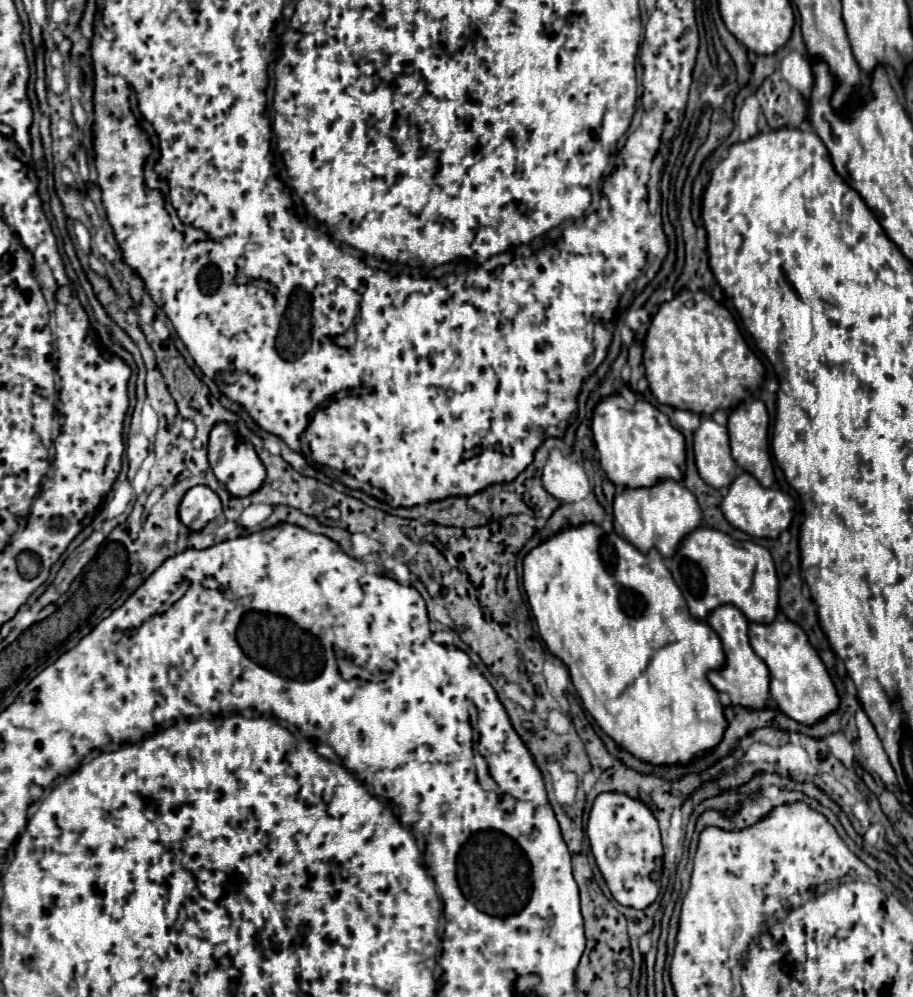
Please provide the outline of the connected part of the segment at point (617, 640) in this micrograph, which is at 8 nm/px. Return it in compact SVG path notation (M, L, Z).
M601 525L599 527L579 527L579 531L567 531L567 535L551 537L549 541L541 543L525 557L523 585L527 591L529 605L533 609L541 639L545 641L549 651L567 665L573 685L583 701L583 707L591 713L591 717L601 727L601 731L607 733L623 751L635 755L637 759L641 759L645 763L651 763L651 765L677 765L677 763L687 765L689 761L707 755L721 743L723 733L727 729L727 719L723 713L725 707L721 705L715 687L711 687L707 673L713 669L721 669L725 663L725 655L723 655L723 649L721 649L721 643L719 643L719 637L715 635L715 631L711 631L711 627L705 621L697 621L693 617L689 619L687 603L685 603L679 587L671 579L671 573L665 567L663 557L659 555L657 549L651 549L647 555L643 555L631 543L621 539L613 529L605 529Z

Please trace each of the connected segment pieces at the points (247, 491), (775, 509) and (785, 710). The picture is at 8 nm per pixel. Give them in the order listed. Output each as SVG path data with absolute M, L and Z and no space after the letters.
M217 423L213 427L213 431L209 435L209 447L207 449L209 449L209 465L215 473L215 477L225 485L225 489L233 497L247 497L263 485L265 467L263 467L263 463L259 463L255 449L251 447L251 443L247 443L245 439L235 435L231 431L231 427L227 427L225 423Z
M741 473L731 483L729 493L721 503L721 509L723 509L725 519L733 527L737 527L737 529L741 529L753 537L763 537L763 539L777 539L781 535L781 531L785 531L791 525L791 519L793 519L791 497L783 491L773 491L773 489L761 487L759 481L747 473Z
M773 621L771 625L751 623L749 639L757 657L761 657L771 671L771 697L783 715L803 725L815 725L837 711L839 695L835 685L799 625L791 621Z

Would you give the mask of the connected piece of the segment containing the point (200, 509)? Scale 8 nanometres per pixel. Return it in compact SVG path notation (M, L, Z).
M205 485L191 487L179 507L179 519L191 531L201 531L209 521L223 513L219 497Z

